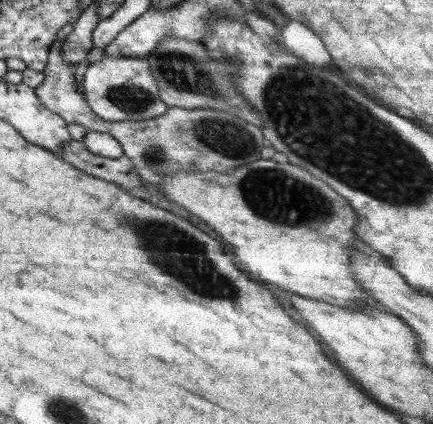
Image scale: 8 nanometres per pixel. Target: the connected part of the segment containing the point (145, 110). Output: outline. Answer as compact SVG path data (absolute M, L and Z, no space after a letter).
M108 57L91 63L85 71L82 84L90 109L110 122L144 121L154 119L169 108L161 99L158 84L144 57Z

